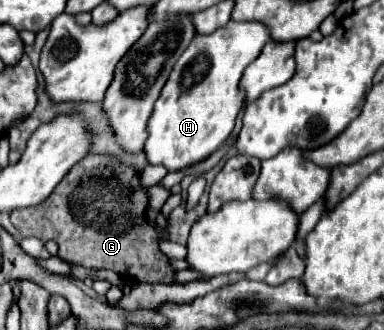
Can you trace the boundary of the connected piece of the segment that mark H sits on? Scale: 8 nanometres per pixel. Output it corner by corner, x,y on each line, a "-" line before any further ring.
232,20
212,34
196,34
174,64
148,120
148,138
144,144
148,164
178,172
206,160
220,148
232,134
236,116
242,108
242,90
238,88
238,82
246,66
262,52
268,38
264,24

